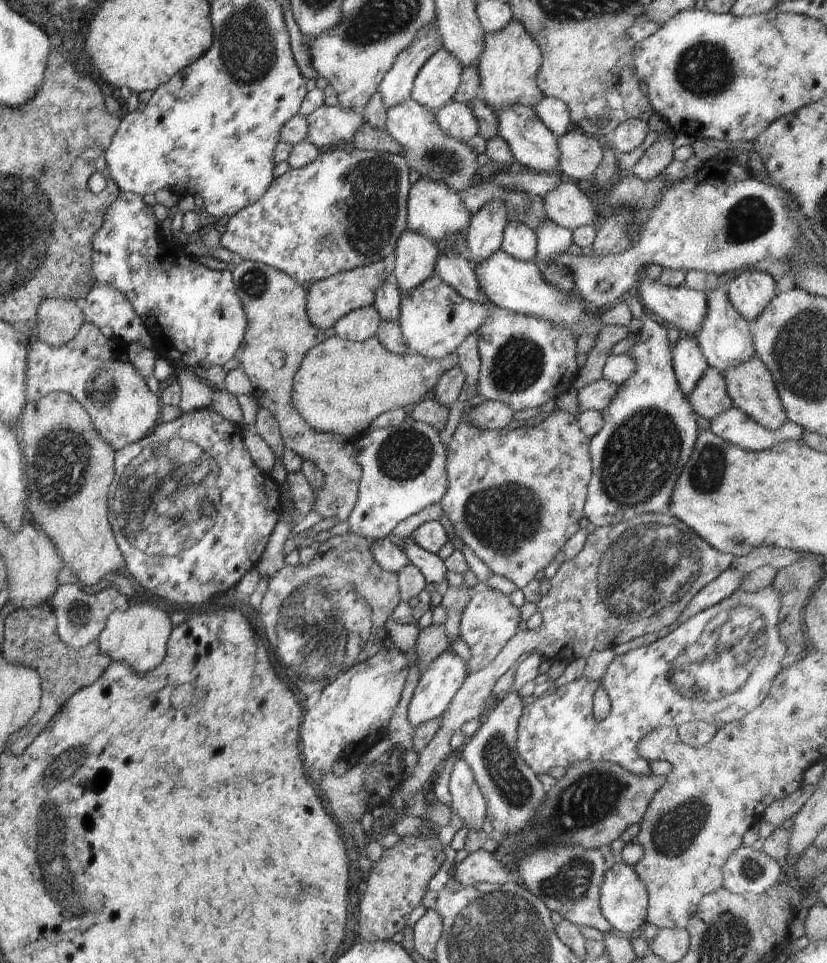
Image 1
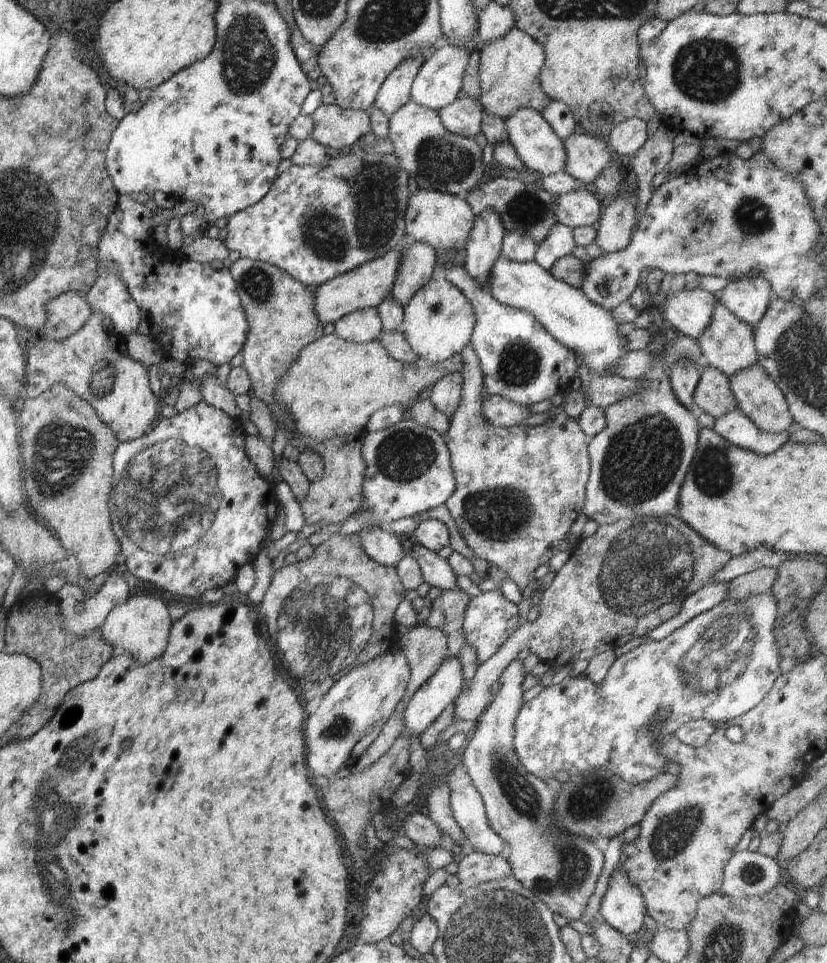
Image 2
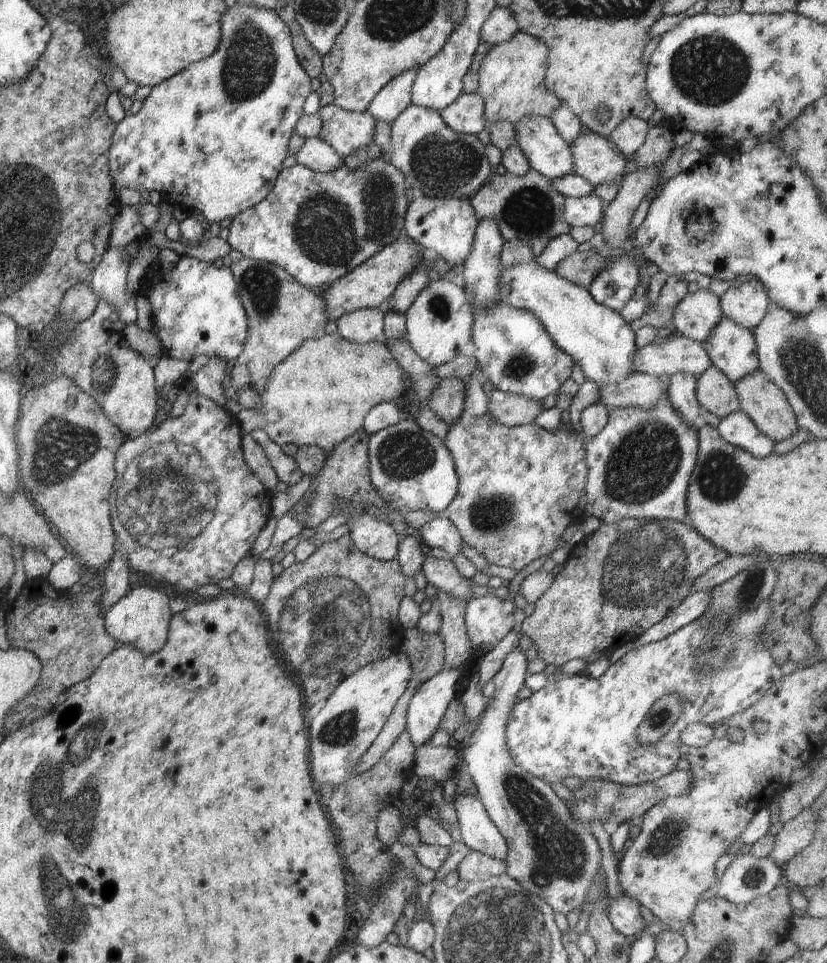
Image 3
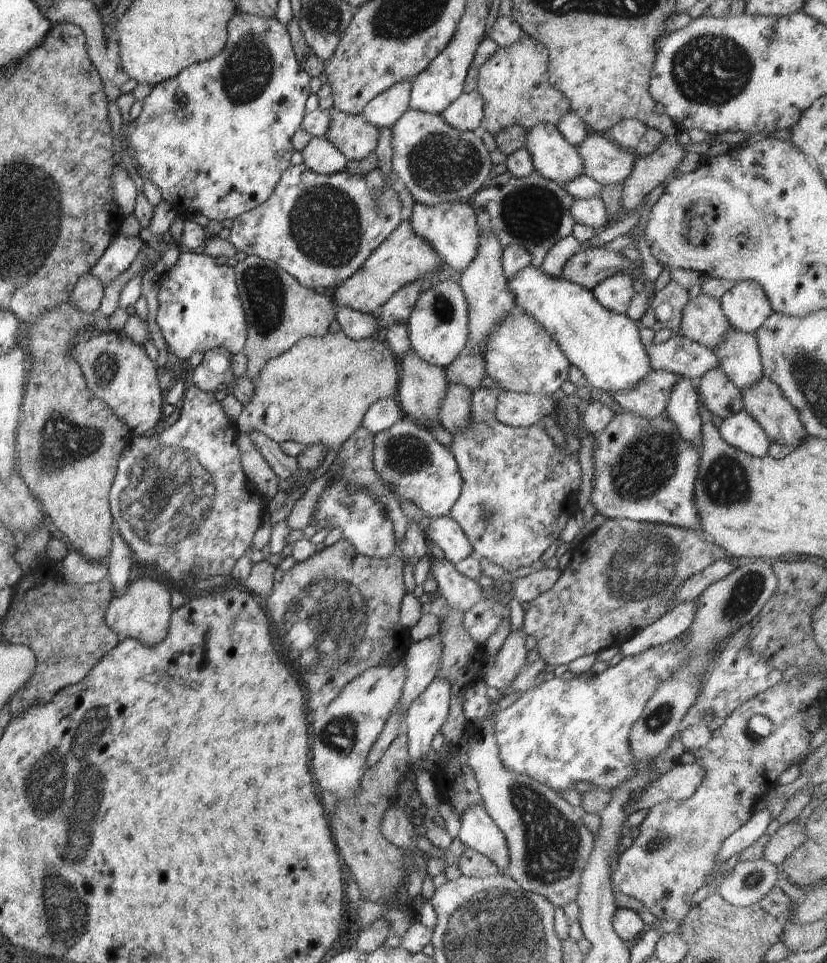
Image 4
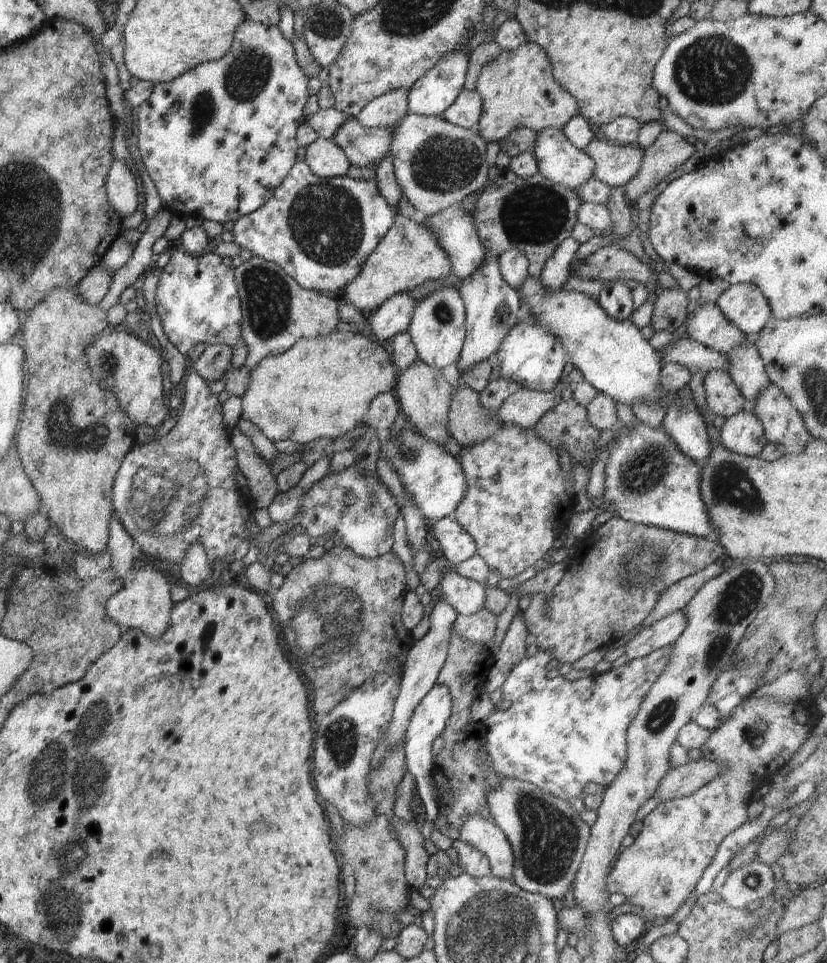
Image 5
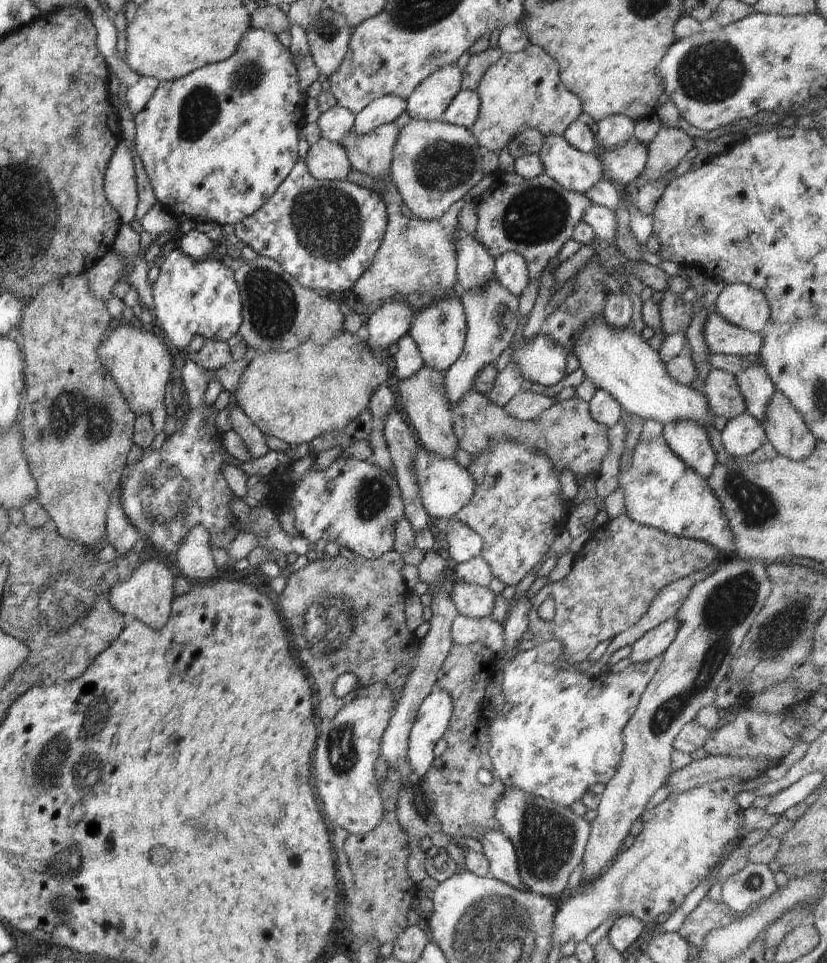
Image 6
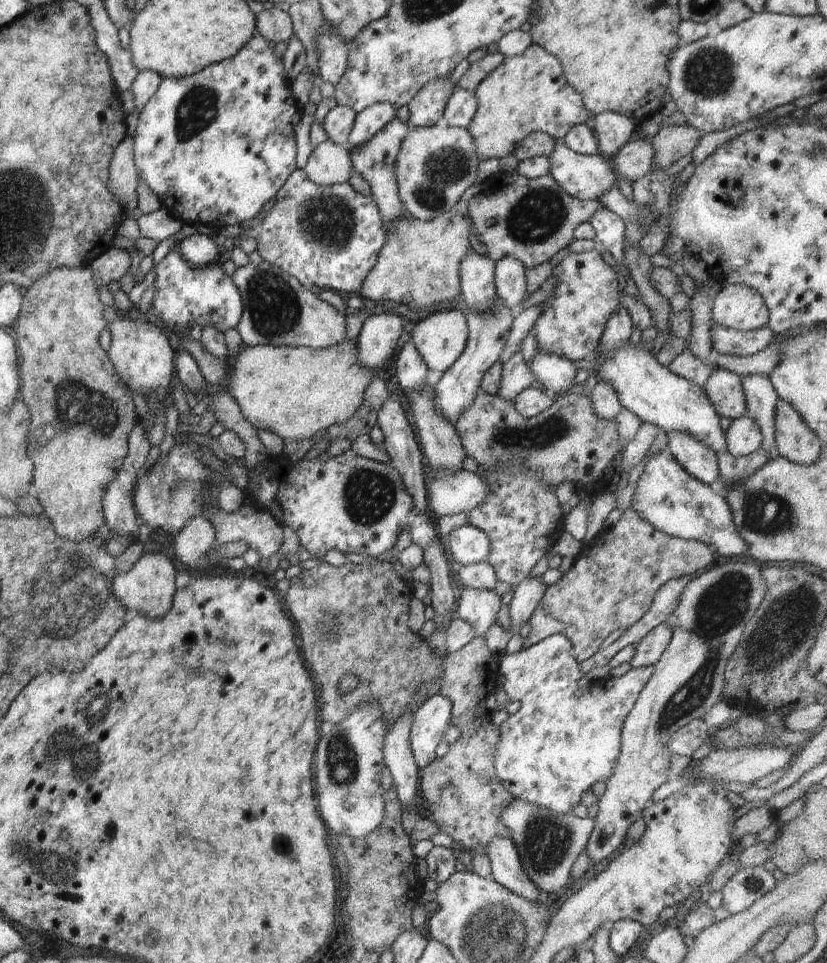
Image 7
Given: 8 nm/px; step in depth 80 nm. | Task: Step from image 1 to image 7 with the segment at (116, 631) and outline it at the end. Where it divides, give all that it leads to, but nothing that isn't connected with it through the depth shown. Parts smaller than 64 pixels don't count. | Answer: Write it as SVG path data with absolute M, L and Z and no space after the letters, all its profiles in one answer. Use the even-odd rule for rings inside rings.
M157 554L142 555L142 558L126 573L120 573L113 580L113 593L121 602L121 605L129 611L130 614L136 613L150 617L153 619L162 618L172 608L173 596L177 591L175 585L176 571L174 570L174 564L166 558L166 556Z

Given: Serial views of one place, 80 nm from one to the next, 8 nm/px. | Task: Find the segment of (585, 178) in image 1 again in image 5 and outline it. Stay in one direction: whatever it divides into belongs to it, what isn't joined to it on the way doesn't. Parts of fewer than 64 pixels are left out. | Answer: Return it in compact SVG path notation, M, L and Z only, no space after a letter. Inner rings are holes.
M597 135L584 152L594 161L593 177L613 189L635 177L644 151L636 145L614 144Z

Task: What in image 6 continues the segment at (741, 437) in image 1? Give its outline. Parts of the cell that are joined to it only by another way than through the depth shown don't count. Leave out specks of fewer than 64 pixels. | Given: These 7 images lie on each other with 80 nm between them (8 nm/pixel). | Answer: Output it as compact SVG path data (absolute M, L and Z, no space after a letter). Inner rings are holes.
M744 412L731 418L720 432L720 439L727 453L745 457L758 450L767 441L763 424L750 413Z

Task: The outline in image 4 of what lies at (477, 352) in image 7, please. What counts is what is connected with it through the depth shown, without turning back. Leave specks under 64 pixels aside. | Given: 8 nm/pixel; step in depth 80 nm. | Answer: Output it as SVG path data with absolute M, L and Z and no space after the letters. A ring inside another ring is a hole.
M488 231L480 233L478 252L474 255L474 260L463 270L460 277L461 289L466 297L469 306L469 338L476 341L476 349L483 354L486 337L489 332L500 321L505 321L505 316L509 315L515 307L513 294L507 285L507 278L501 263L503 246L498 237Z

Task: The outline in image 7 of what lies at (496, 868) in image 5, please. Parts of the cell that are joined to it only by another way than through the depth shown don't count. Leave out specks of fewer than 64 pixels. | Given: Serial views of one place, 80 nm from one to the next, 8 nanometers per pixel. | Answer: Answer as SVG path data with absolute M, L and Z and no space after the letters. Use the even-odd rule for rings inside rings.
M496 837L487 844L487 855L491 862L493 880L508 890L538 901L543 892L526 876L516 845L510 838Z

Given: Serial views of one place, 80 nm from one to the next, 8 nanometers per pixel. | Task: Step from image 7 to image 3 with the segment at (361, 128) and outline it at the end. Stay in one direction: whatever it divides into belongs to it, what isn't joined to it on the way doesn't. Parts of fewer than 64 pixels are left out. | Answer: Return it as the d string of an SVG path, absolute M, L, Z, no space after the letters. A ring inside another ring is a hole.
M413 68L401 72L392 78L386 86L376 93L371 100L367 111L376 121L384 121L388 124L411 104L411 86L418 74L419 68Z

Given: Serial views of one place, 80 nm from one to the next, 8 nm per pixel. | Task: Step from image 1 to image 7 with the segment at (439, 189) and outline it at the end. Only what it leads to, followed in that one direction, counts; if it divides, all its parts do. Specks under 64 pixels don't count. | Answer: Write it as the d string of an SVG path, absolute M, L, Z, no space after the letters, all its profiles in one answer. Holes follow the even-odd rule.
M473 245L471 248L469 253L466 253L461 260L459 268L460 292L463 300L466 301L467 306L471 309L489 311L493 307L494 299L498 297L495 287L495 262L486 255L480 255L480 253L474 251Z

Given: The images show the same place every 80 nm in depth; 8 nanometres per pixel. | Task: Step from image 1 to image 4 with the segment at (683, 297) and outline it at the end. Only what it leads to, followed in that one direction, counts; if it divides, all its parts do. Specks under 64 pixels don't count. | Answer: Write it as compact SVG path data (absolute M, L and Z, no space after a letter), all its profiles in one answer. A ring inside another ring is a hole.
M700 293L683 306L678 334L712 350L729 328L719 300Z

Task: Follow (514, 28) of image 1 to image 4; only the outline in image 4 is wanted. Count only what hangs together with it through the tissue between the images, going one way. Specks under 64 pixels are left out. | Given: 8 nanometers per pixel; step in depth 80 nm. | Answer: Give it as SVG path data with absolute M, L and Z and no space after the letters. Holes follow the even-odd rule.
M526 35L514 44L498 47L479 68L477 91L484 99L484 118L480 132L488 131L493 136L504 127L518 125L529 129L538 123L557 126L559 118L571 110L570 100L554 88L548 76L549 52L540 41Z

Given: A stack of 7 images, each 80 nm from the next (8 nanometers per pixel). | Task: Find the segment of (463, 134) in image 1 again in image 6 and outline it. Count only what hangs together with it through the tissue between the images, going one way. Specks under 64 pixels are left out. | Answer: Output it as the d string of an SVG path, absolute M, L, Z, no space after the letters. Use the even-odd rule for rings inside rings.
M461 89L443 114L447 123L463 126L470 130L480 112L480 99L476 91Z

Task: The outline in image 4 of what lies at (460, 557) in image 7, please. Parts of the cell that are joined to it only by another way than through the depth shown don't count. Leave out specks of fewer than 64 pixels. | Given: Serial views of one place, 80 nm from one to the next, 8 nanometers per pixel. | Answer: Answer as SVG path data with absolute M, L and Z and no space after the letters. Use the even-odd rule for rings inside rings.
M449 516L432 517L424 532L427 540L436 544L436 547L440 546L445 558L453 565L474 554L472 545L460 525Z

